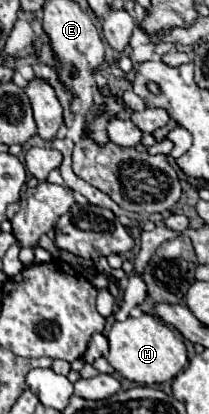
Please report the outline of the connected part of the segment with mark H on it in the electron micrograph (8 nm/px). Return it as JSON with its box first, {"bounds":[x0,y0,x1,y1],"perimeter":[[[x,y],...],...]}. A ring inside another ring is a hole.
{"bounds":[106,313,188,385],"perimeter":[[[148,313],[140,317],[128,317],[122,323],[114,323],[108,333],[108,341],[110,341],[110,353],[106,359],[110,361],[110,365],[122,377],[140,385],[154,385],[174,379],[188,363],[184,343],[158,317]]]}

